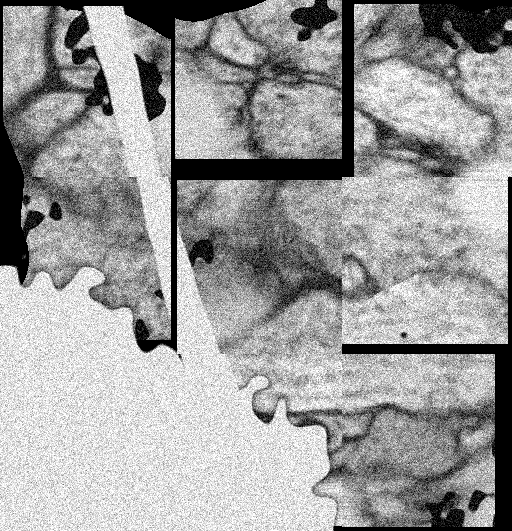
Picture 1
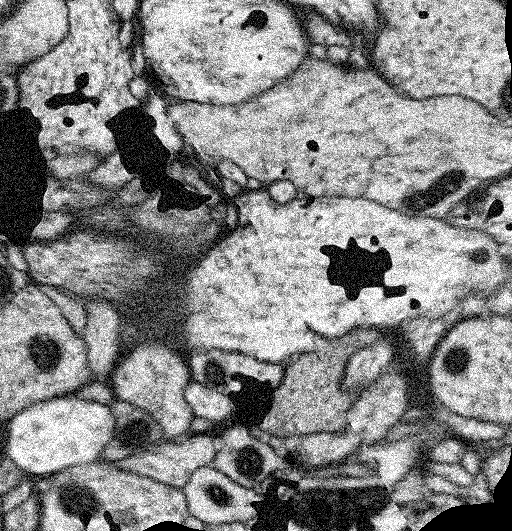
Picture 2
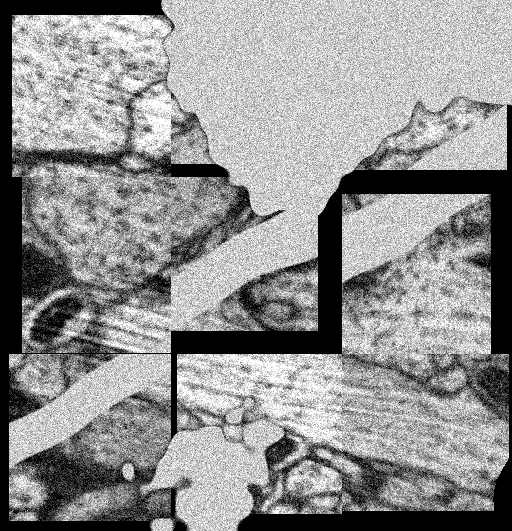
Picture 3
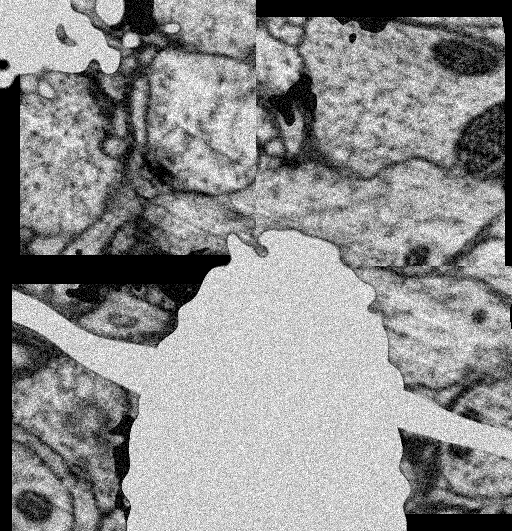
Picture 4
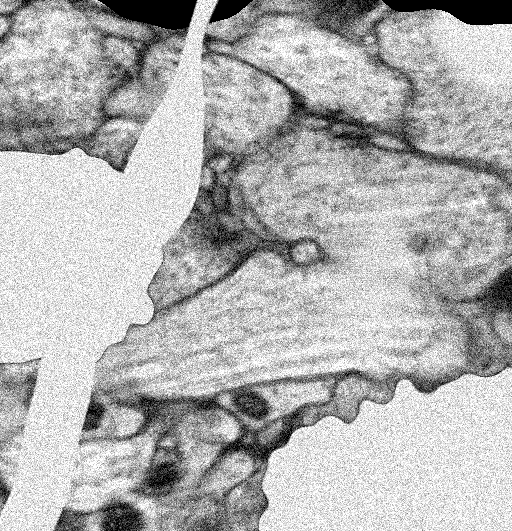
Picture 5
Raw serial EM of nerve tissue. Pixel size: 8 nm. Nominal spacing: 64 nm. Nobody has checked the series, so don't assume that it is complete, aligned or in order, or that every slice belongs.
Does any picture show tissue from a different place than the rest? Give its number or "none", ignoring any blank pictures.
none

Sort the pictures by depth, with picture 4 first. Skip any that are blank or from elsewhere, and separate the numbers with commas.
4, 2, 1, 5, 3

